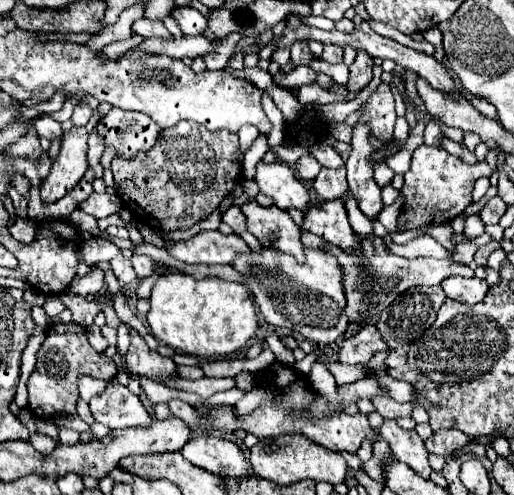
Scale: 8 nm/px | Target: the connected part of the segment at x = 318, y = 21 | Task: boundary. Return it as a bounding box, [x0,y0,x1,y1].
[300,16,334,30]

